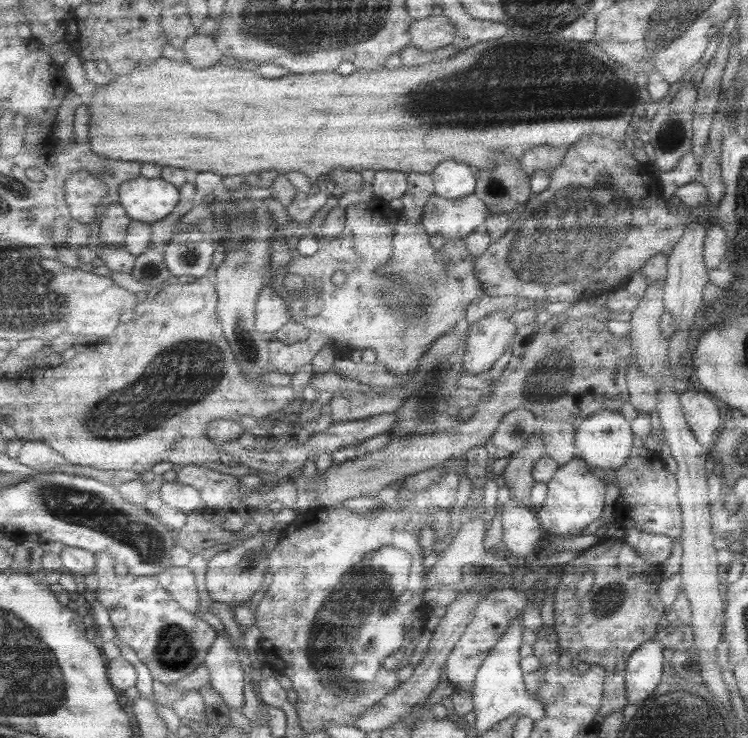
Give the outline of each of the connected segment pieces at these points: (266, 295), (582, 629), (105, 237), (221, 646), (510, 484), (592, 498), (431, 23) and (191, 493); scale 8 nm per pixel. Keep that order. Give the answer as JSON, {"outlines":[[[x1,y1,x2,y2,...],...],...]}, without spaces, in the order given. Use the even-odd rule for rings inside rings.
{"outlines":[[[265,284,257,302,257,330,261,334,277,334,291,320,293,316,285,298,281,298,275,288]],[[603,540,581,552,573,562,563,566,561,582,555,594,555,632,561,652,589,666,603,666,609,674,625,670,625,660,643,642,655,640,665,628,669,608,659,602,659,584,663,566,649,566,625,542],[593,572,595,584,587,596,577,598,577,586,583,574]],[[111,204,111,208,103,214,101,218,101,248,107,250,115,250,115,248,123,248,127,244,127,234,129,234,129,226,133,224,131,216,127,216,125,208,121,204]],[[219,636,211,654,207,656,207,668,211,678,211,688,227,702,227,706,241,710,245,706,245,672,239,662,237,650,229,644,225,636]],[[539,432,531,438,527,448,513,454,513,458,509,460,509,466,503,472,505,486,511,492,511,500,527,504,531,488,537,482,533,476,533,470,537,462,543,460,545,456,547,456,547,444]],[[575,458,569,464,561,466,555,472,553,480,547,484,547,488,549,488,547,500,543,508,537,510,537,514,543,524,545,534,551,538,577,538,589,524,609,514,609,508,605,506,607,482,595,476,581,458]],[[445,14,441,16,429,16,411,26,411,46,417,46,423,52,435,52,441,48,447,48,455,42,455,28,457,24,447,18]],[[177,480,165,482,163,488,159,490,159,496,161,496,163,506,169,504,171,508,177,508,183,514,191,514,191,512,199,510,203,504,201,492,197,488,187,486,187,484,179,484]]]}

